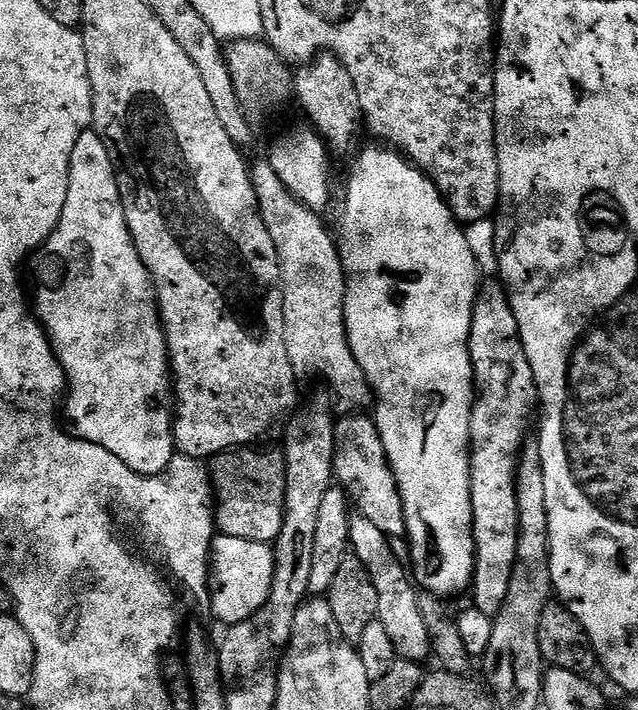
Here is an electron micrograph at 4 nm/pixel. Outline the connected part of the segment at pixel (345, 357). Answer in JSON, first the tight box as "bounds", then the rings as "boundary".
{"bounds":[250,162,374,414],"boundary":[[[267,162],[253,163],[250,168],[256,201],[260,207],[262,222],[274,238],[274,250],[280,263],[280,284],[284,288],[284,333],[286,334],[286,354],[290,354],[290,366],[297,381],[324,380],[323,387],[334,401],[334,408],[340,414],[360,414],[364,407],[374,400],[372,387],[368,385],[368,375],[358,366],[358,358],[350,350],[348,331],[344,321],[344,267],[340,261],[340,250],[331,231],[324,229],[317,213],[304,203],[274,174],[272,165]]]}

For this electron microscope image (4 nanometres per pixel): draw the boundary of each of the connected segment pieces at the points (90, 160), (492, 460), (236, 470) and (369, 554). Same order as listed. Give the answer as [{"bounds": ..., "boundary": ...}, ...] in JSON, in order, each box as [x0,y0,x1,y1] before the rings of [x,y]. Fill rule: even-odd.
[{"bounds":[30,130,174,476],"boundary":[[[85,130],[81,132],[78,142],[74,146],[74,154],[70,158],[70,178],[68,179],[68,189],[66,190],[66,206],[62,206],[62,218],[58,222],[58,226],[54,230],[54,234],[50,234],[48,241],[41,247],[37,248],[30,260],[30,268],[36,271],[36,300],[34,296],[34,315],[40,321],[45,332],[48,333],[48,340],[52,343],[52,349],[56,352],[56,358],[60,364],[64,366],[64,374],[67,377],[66,382],[66,399],[62,404],[62,416],[66,421],[67,427],[72,435],[77,436],[80,440],[86,442],[94,442],[98,446],[102,446],[106,450],[110,450],[110,454],[114,454],[114,458],[119,458],[121,462],[126,462],[126,466],[130,466],[130,470],[134,470],[139,476],[161,476],[163,472],[167,472],[168,463],[174,459],[174,441],[172,439],[172,417],[174,415],[174,385],[172,382],[172,373],[170,371],[170,361],[168,359],[168,343],[164,337],[164,326],[160,322],[160,313],[156,307],[156,288],[152,284],[152,275],[149,274],[148,268],[142,262],[142,258],[138,254],[138,250],[134,246],[134,238],[130,234],[130,230],[126,226],[126,214],[122,206],[122,198],[120,197],[120,187],[116,181],[116,163],[112,161],[112,155],[106,150],[106,142],[102,142],[95,130]]]},{"bounds":[469,283,539,618],"boundary":[[[485,283],[476,297],[469,344],[478,395],[478,403],[472,407],[469,440],[472,533],[476,539],[476,573],[472,576],[470,596],[476,599],[476,608],[482,615],[494,618],[502,610],[502,602],[506,602],[516,557],[516,461],[539,399],[517,320],[508,304],[508,294],[499,283]]]},{"bounds":[211,450,284,544],"boundary":[[[229,450],[211,461],[214,524],[219,535],[272,544],[278,538],[284,521],[284,454],[280,450],[252,451],[256,450]]]},{"bounds":[348,514,432,662],"boundary":[[[359,514],[349,519],[350,538],[348,543],[351,551],[366,566],[366,574],[370,574],[370,582],[374,582],[374,590],[378,590],[377,617],[386,626],[386,634],[390,634],[390,642],[394,642],[397,657],[402,660],[424,662],[432,656],[430,634],[426,634],[426,622],[422,618],[422,610],[418,610],[417,589],[410,579],[409,569],[396,557],[391,548],[390,537],[370,518]],[[413,588],[413,589],[412,589]]]}]

